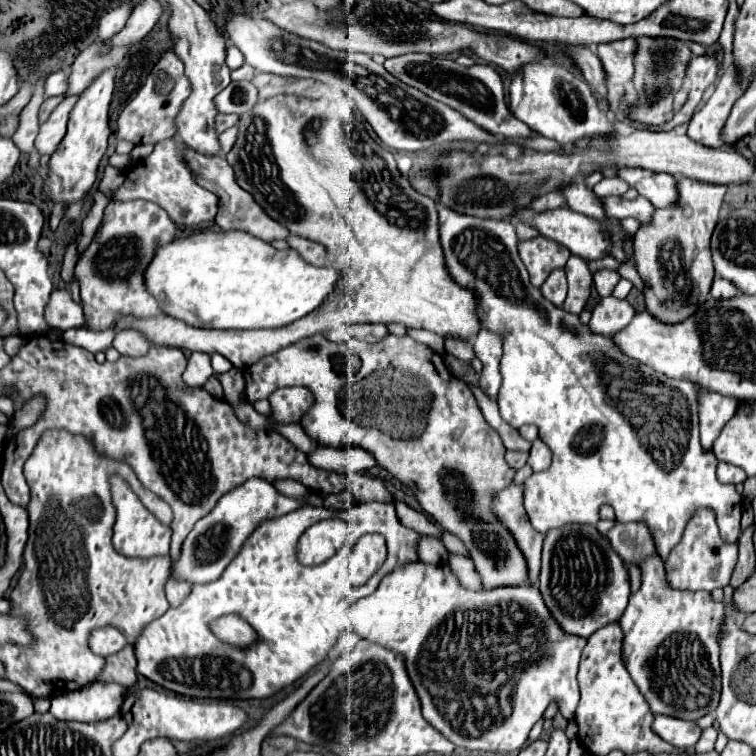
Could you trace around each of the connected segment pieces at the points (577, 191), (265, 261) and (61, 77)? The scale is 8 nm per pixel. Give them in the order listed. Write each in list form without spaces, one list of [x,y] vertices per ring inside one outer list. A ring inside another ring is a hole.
[[[573,183],[573,185],[565,187],[563,195],[567,197],[569,209],[585,213],[585,215],[591,215],[595,219],[605,219],[601,203],[595,199],[593,191],[585,183]]]
[[[195,231],[187,237],[173,239],[173,243],[165,243],[163,247],[159,247],[159,251],[155,251],[155,259],[147,265],[147,271],[143,275],[145,275],[147,291],[157,299],[157,303],[165,315],[179,319],[191,327],[207,327],[207,329],[269,329],[269,327],[289,325],[289,323],[305,317],[313,309],[317,309],[323,303],[323,299],[331,293],[331,289],[337,285],[337,281],[341,279],[339,271],[333,267],[313,267],[313,265],[305,263],[297,251],[293,251],[293,249],[277,251],[273,245],[269,245],[249,233],[243,233],[243,231]]]
[[[65,71],[51,73],[51,75],[45,79],[45,97],[63,95],[65,91],[67,91],[67,73],[65,73]]]

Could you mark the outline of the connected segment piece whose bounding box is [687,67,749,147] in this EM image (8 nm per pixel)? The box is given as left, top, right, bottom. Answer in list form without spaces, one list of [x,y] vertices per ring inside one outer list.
[[[731,67],[719,79],[709,101],[705,103],[705,107],[699,113],[695,113],[693,119],[689,121],[687,135],[693,141],[703,143],[705,147],[723,147],[725,145],[721,139],[723,125],[729,117],[733,103],[741,97],[741,93],[747,87],[749,87],[749,83],[741,81],[737,75],[737,69]]]

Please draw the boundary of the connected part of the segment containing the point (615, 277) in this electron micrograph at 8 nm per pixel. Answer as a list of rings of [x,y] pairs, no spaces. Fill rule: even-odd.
[[[601,269],[601,271],[597,271],[597,273],[593,275],[595,287],[597,287],[597,291],[599,291],[601,297],[611,295],[619,279],[621,279],[619,273],[617,273],[617,271],[611,271],[611,269]]]

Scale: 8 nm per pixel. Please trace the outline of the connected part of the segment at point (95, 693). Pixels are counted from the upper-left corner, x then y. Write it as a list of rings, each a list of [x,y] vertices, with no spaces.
[[[93,681],[81,689],[55,695],[51,713],[63,721],[101,721],[121,709],[125,689],[113,683]]]

